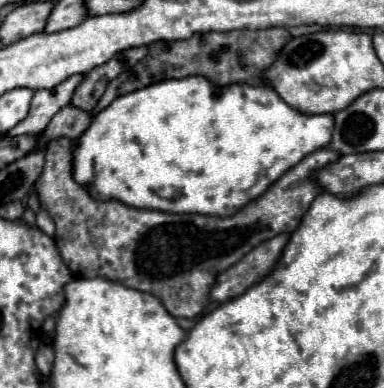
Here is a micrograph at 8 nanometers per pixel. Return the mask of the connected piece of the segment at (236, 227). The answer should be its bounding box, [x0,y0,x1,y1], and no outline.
[35,138,341,318]

